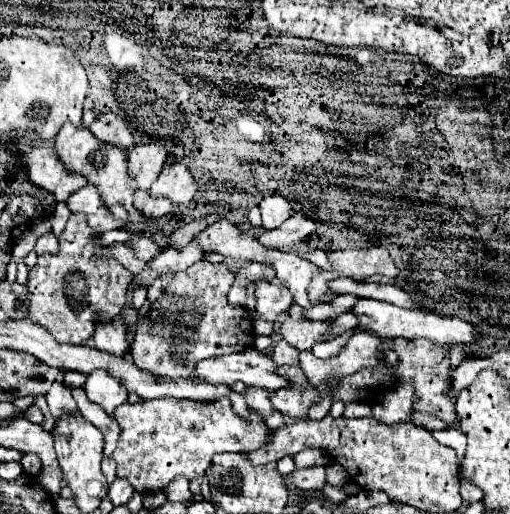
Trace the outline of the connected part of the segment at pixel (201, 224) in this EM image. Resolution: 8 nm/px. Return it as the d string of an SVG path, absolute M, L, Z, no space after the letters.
M208 214L208 216L202 216L202 218L198 218L198 220L194 220L194 222L190 222L190 224L186 224L186 226L182 226L182 228L178 228L172 236L170 236L170 244L172 246L184 246L184 244L188 244L194 236L198 236L204 228L208 228L210 224L214 224L214 222L218 222L220 218L224 218L224 214Z

